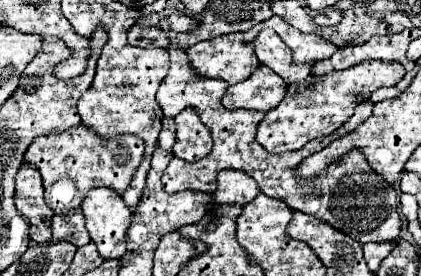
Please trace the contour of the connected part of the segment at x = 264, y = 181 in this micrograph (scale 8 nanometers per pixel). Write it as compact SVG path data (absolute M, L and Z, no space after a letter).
M169 50L171 56L171 68L165 80L159 86L157 102L165 116L175 118L185 108L195 108L197 116L205 126L209 126L213 136L213 150L197 162L185 162L179 158L173 158L169 166L163 172L163 188L173 194L181 190L201 190L213 194L217 188L217 174L225 168L239 168L247 172L261 188L263 194L271 198L281 198L289 208L299 210L303 214L311 214L329 226L337 228L339 232L351 236L353 240L367 244L367 242L395 242L401 232L401 218L397 212L397 194L391 184L387 184L371 166L367 164L361 150L347 152L343 158L329 164L329 168L319 174L315 180L309 182L297 182L297 166L317 150L323 150L333 140L343 138L357 130L359 124L363 124L373 110L373 104L369 100L361 102L355 108L355 114L331 136L307 142L301 150L283 152L283 154L271 154L267 152L257 140L257 126L263 120L263 112L255 110L235 110L229 112L221 106L221 98L228 88L228 83L219 78L207 78L199 76L191 64L187 62L185 50Z

